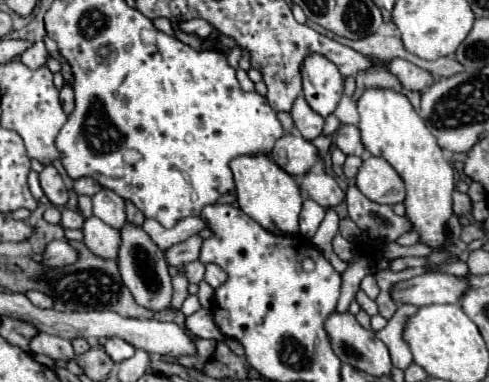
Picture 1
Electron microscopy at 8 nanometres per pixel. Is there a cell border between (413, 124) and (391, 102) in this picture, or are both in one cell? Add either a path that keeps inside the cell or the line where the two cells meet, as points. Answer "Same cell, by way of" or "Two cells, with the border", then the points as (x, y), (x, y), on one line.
Same cell, by way of (402, 113)

